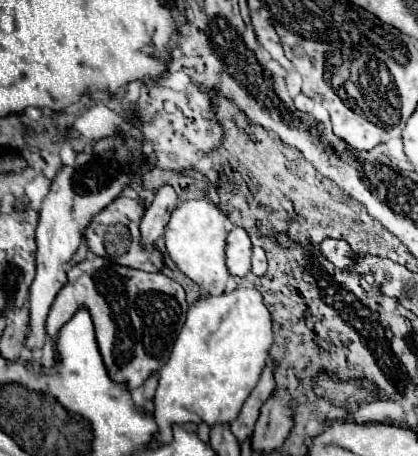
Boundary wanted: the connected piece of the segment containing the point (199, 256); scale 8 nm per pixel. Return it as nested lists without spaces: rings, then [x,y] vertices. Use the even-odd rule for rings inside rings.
[[[188,199],[180,203],[180,207],[172,213],[164,229],[166,251],[174,261],[174,265],[210,295],[222,295],[226,289],[226,281],[230,277],[224,265],[224,243],[226,243],[224,219],[226,217],[220,213],[220,209],[210,201]]]

